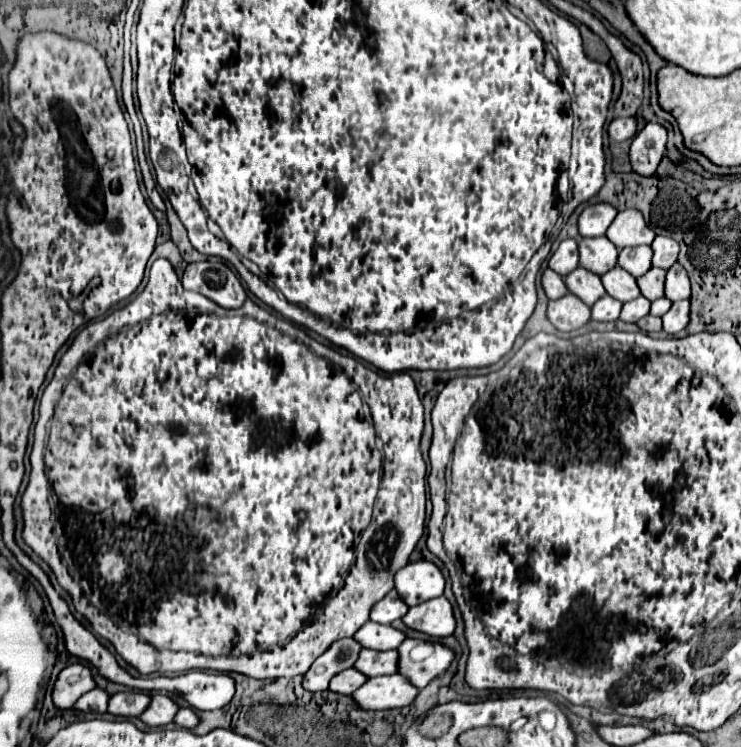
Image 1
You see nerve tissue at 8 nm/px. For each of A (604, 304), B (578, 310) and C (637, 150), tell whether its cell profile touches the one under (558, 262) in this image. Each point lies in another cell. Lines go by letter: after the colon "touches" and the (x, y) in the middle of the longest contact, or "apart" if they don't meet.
A: apart
B: apart
C: apart

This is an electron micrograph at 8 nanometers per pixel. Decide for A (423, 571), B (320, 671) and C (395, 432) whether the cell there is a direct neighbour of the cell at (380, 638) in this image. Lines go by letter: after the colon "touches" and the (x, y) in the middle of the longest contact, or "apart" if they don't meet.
A: apart
B: touches (357, 641)
C: touches (358, 628)

